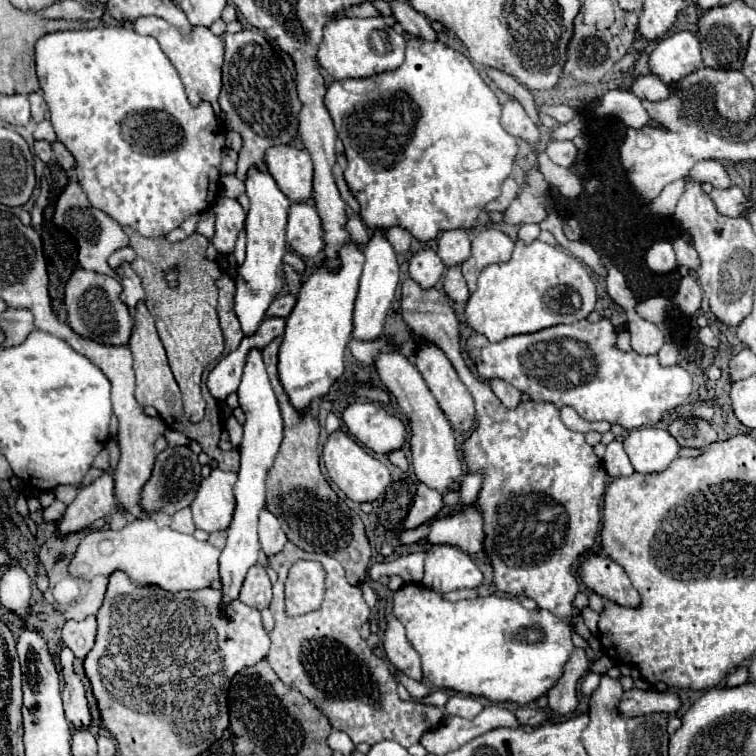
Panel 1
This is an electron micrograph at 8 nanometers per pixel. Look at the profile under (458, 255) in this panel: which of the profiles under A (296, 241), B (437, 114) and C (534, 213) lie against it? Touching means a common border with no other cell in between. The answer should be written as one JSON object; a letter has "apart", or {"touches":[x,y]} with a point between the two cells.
{"A":"apart","B":{"touches":[453,229]},"C":"apart"}

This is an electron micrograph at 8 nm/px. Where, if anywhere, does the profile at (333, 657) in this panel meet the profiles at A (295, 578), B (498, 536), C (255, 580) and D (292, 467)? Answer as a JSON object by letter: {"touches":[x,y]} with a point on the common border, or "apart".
{"A":{"touches":[285,583]},"B":"apart","C":{"touches":[271,595]},"D":{"touches":[328,555]}}

